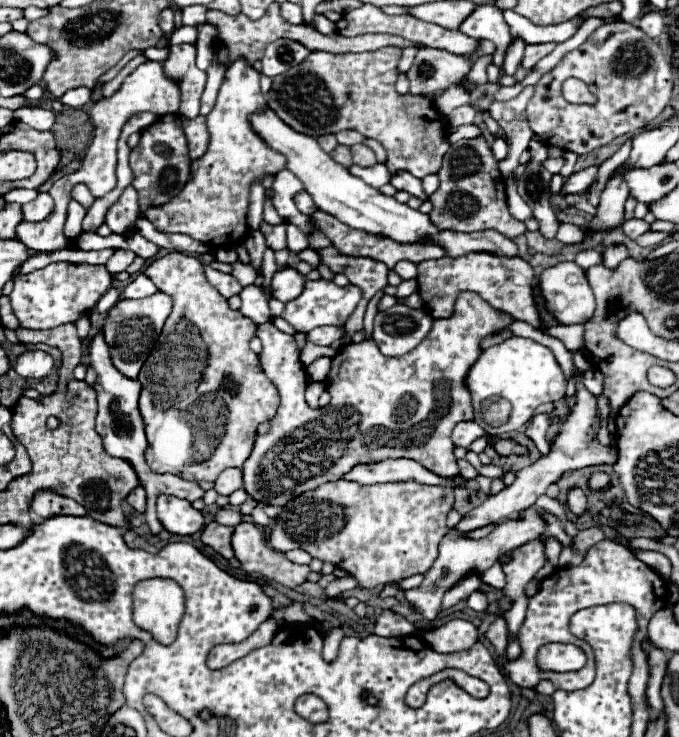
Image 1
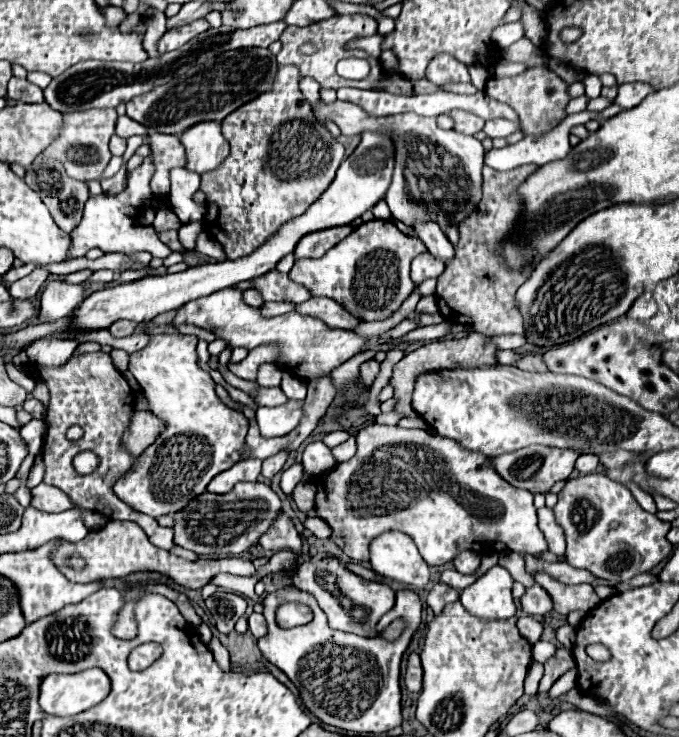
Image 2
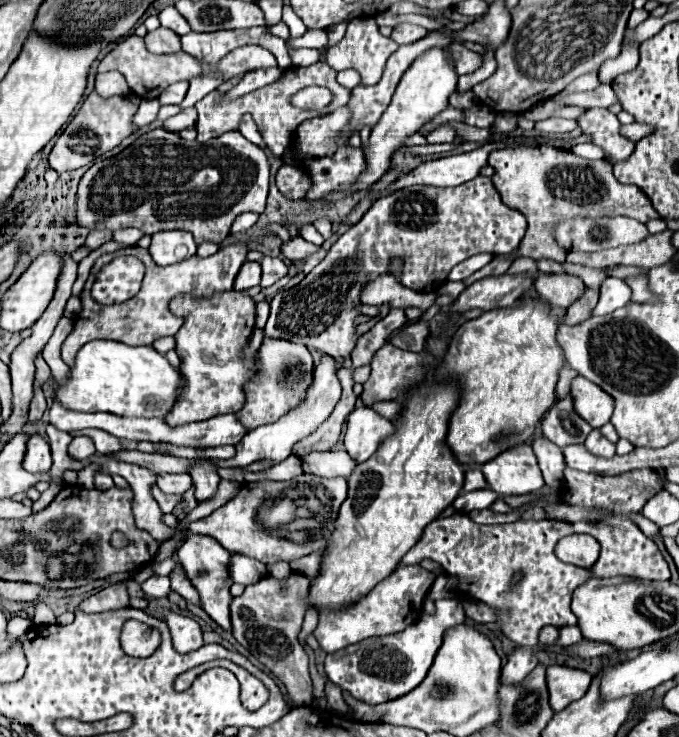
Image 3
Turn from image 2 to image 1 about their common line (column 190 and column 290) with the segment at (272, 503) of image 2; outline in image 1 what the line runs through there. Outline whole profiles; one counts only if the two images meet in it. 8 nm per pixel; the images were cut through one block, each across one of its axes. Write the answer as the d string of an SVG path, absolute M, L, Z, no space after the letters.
M338 480L332 484L322 484L312 492L304 492L304 496L296 496L292 504L284 506L278 518L274 520L268 544L280 552L300 548L306 550L312 558L318 558L322 562L332 564L344 562L344 570L352 578L356 578L360 588L374 588L378 584L390 584L410 578L414 574L424 574L434 564L440 540L450 530L446 524L446 516L452 510L452 506L454 488L416 484L416 480L372 486Z

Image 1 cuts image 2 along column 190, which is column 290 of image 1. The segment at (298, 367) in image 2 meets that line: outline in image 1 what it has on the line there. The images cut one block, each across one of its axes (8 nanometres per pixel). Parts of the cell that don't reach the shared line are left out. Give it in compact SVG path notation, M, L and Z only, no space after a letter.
M306 280L304 292L296 300L292 300L292 304L286 304L282 318L288 324L292 324L296 332L302 332L302 334L306 334L318 326L340 326L354 312L360 298L362 298L362 290L356 286L340 288L330 280Z

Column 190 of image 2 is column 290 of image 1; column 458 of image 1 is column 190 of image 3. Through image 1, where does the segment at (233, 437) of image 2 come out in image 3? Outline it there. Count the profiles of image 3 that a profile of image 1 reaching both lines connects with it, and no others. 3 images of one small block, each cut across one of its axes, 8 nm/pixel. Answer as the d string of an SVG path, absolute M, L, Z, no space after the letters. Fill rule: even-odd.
M216 292L212 296L196 298L190 294L176 296L172 302L174 314L184 318L176 338L176 352L182 360L180 372L186 384L172 412L166 416L170 426L186 422L200 422L220 414L238 412L244 406L244 384L252 378L258 360L244 362L240 350L248 344L255 329L256 303L243 292ZM196 460L196 468L190 470L190 476L194 480L196 486L196 500L204 502L214 498L214 494L218 492L218 484L220 484L220 476L216 474L216 466L210 464L208 460Z

